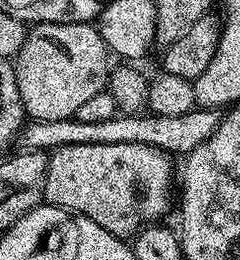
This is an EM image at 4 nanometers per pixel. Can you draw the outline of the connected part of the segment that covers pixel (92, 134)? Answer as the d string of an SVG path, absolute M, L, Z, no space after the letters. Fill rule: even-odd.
M213 108L195 109L188 113L180 113L180 117L168 117L153 113L136 115L115 114L108 121L80 121L61 119L60 121L30 121L20 132L20 142L23 148L31 151L57 149L68 145L120 145L121 143L139 143L166 152L171 157L185 157L202 145L215 131L221 119L219 112Z

